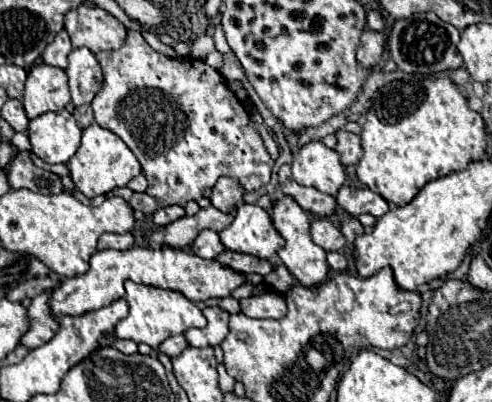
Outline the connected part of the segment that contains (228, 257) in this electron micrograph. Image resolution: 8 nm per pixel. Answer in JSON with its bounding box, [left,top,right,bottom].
[216,250,272,276]

